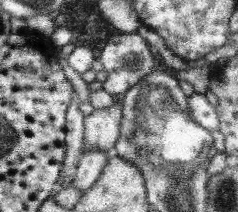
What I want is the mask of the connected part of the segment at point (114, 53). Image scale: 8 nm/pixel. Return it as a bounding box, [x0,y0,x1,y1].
[98,32,160,98]

